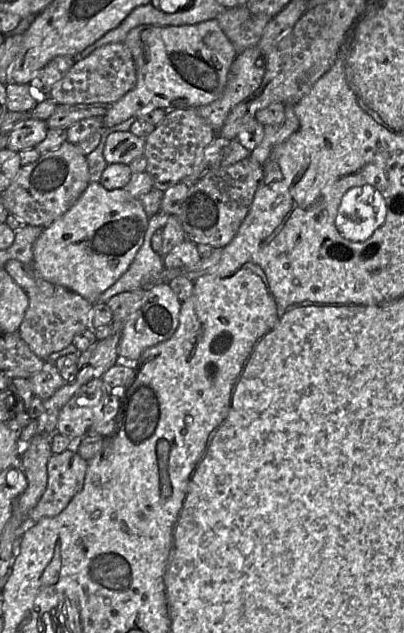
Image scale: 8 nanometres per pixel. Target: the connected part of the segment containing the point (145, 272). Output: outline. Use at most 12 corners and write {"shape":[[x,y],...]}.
{"shape":[[144,241],[127,271],[100,295],[106,303],[122,292],[149,289],[164,269]]}

